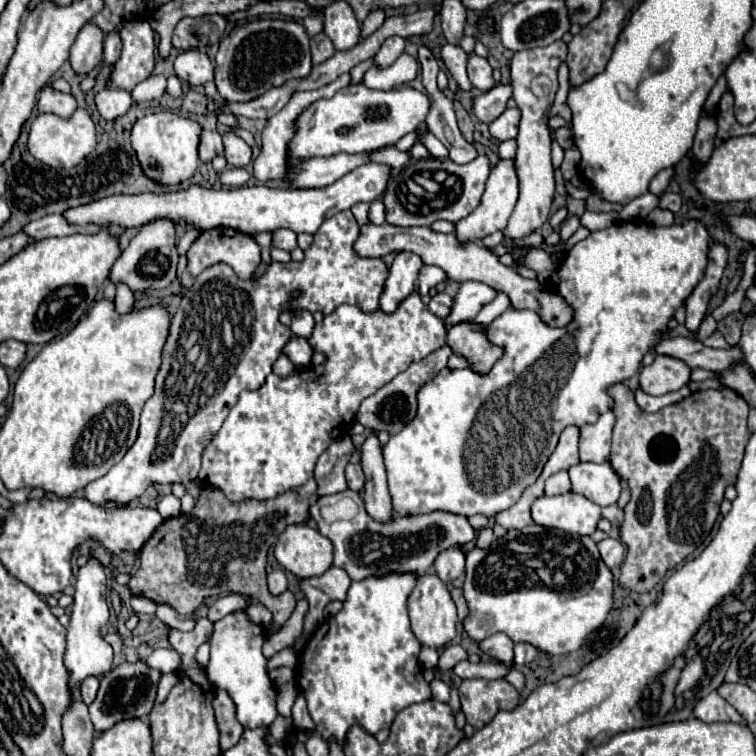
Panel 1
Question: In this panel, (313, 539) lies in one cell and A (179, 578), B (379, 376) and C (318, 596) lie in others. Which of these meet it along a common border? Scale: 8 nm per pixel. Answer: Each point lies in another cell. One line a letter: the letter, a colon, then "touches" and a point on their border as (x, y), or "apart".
A: touches (284, 528)
B: apart
C: touches (318, 575)

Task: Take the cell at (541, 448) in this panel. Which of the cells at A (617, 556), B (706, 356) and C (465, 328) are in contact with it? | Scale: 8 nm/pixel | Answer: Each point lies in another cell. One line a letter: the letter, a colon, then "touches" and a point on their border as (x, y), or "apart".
A: apart
B: touches (657, 342)
C: touches (495, 362)

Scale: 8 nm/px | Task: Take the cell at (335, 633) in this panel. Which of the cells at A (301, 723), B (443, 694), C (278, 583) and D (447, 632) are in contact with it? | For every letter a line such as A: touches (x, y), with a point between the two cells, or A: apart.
A: touches (307, 710)
B: touches (430, 689)
C: apart
D: touches (407, 614)

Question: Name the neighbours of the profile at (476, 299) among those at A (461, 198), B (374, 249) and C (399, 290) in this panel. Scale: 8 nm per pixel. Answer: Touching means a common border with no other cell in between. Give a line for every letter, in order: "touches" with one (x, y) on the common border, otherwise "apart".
A: apart
B: touches (481, 282)
C: apart

